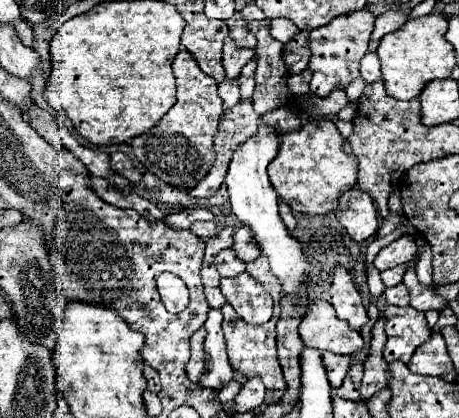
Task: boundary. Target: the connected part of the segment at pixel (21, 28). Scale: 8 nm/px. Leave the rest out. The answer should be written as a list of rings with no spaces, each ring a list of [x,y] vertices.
[[[18,21],[16,23],[16,33],[18,33],[18,39],[26,45],[26,47],[30,47],[32,45],[32,27],[26,23],[26,21]]]

